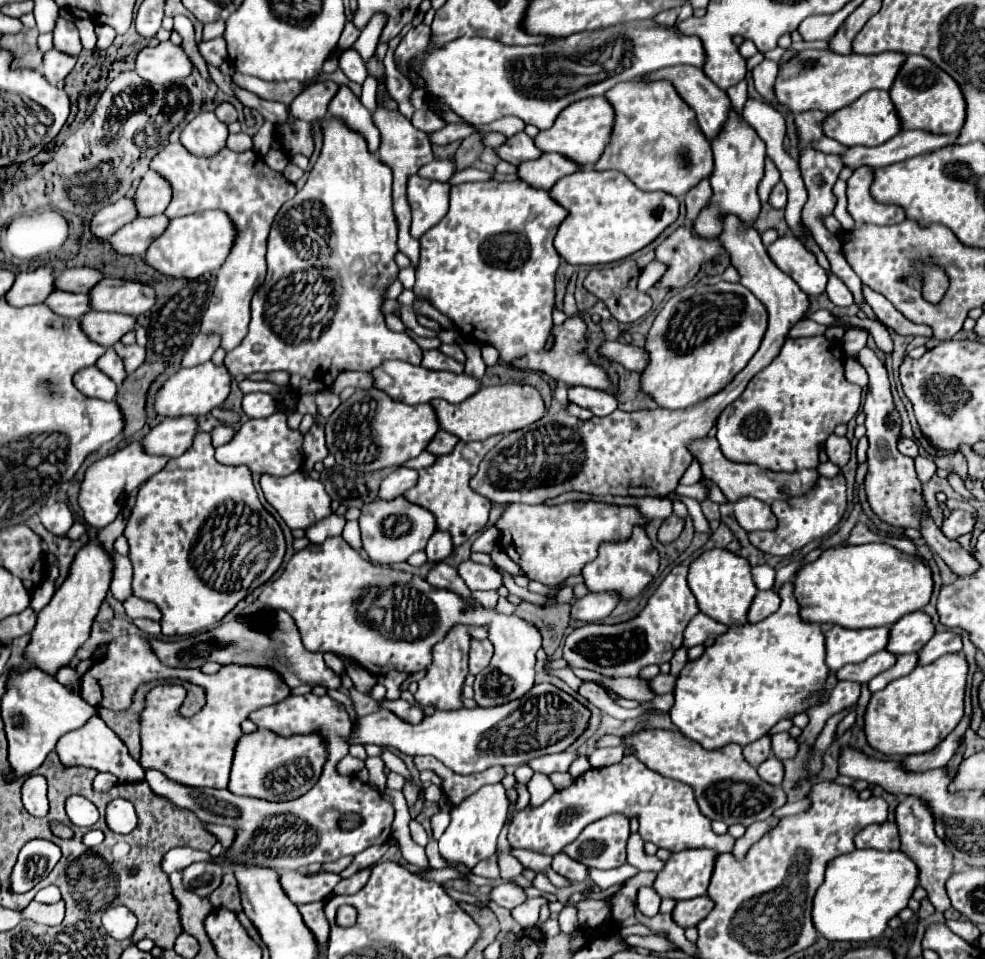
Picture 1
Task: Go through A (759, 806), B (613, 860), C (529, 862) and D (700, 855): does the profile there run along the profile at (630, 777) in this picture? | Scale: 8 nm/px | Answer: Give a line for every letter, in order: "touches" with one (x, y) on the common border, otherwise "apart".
A: touches (677, 780)
B: touches (593, 822)
C: touches (531, 850)
D: touches (696, 848)

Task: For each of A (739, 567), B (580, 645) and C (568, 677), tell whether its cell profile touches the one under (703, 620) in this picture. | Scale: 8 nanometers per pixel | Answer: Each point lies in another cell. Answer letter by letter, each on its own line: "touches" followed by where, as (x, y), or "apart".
A: touches (714, 618)
B: touches (687, 625)
C: apart

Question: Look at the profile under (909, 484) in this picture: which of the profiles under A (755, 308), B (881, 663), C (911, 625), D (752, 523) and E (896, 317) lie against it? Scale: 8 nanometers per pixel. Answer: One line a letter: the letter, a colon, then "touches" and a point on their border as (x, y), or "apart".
A: apart
B: apart
C: apart
D: apart
E: apart

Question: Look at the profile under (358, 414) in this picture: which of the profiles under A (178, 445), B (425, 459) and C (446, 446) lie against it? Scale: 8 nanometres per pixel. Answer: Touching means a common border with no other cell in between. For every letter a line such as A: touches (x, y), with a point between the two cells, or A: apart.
A: apart
B: touches (414, 458)
C: touches (432, 438)

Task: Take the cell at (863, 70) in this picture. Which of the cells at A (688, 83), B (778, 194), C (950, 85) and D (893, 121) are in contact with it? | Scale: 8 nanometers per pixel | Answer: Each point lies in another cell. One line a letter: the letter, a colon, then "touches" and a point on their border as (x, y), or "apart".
A: apart
B: apart
C: touches (898, 72)
D: touches (859, 97)

